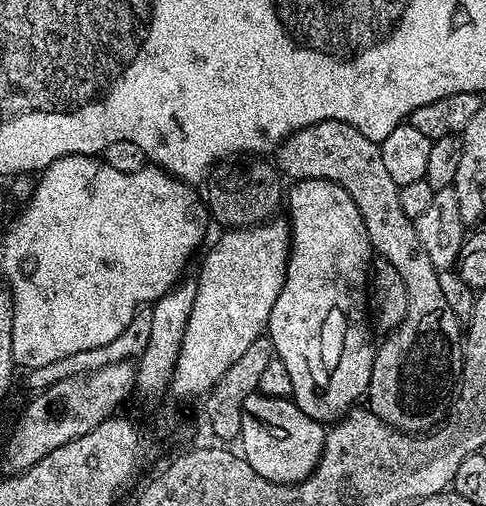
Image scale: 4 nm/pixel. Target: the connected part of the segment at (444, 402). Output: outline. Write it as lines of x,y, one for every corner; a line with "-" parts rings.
318,120
315,124
297,130
278,145
278,156
277,167
288,181
328,180
346,190
349,198
357,202
357,210
361,210
361,218
365,222
374,255
387,260
393,270
401,274
407,295
405,318
396,328
386,333
387,341
383,345
380,343
375,349
375,361
365,400
371,412
377,414
377,418
381,418
399,432
422,434
432,431
447,415
457,392
459,375
463,369
464,333
461,331
460,320
455,317
453,310
449,310
449,302
445,302
443,297
439,281
440,269
435,268
433,262
429,262
429,254
425,254
421,238
417,238
415,222
407,217
405,210
401,210
400,187
388,173
381,158
379,144
365,138
361,130
340,120

